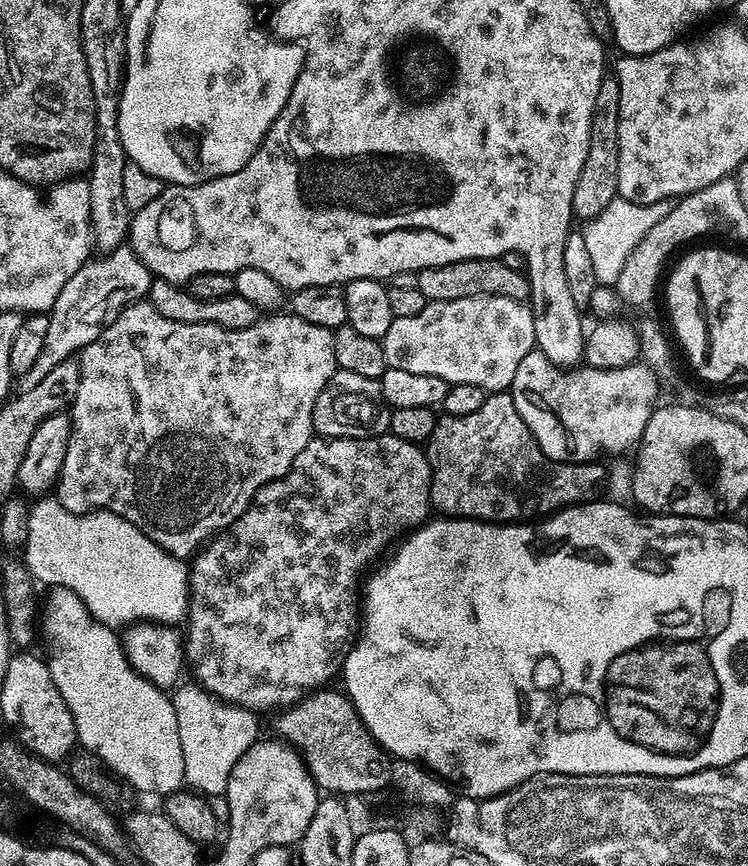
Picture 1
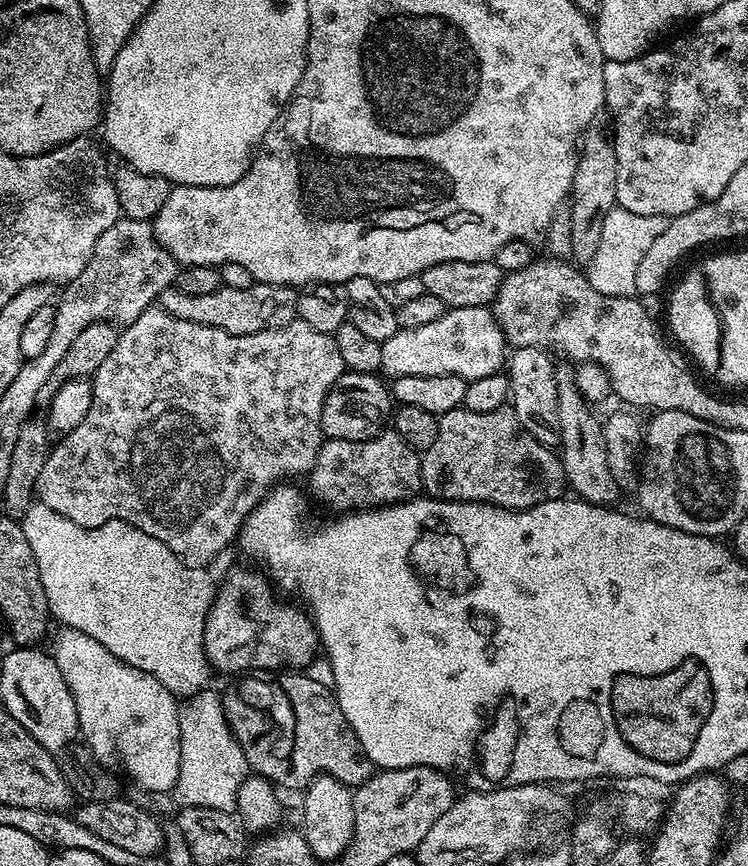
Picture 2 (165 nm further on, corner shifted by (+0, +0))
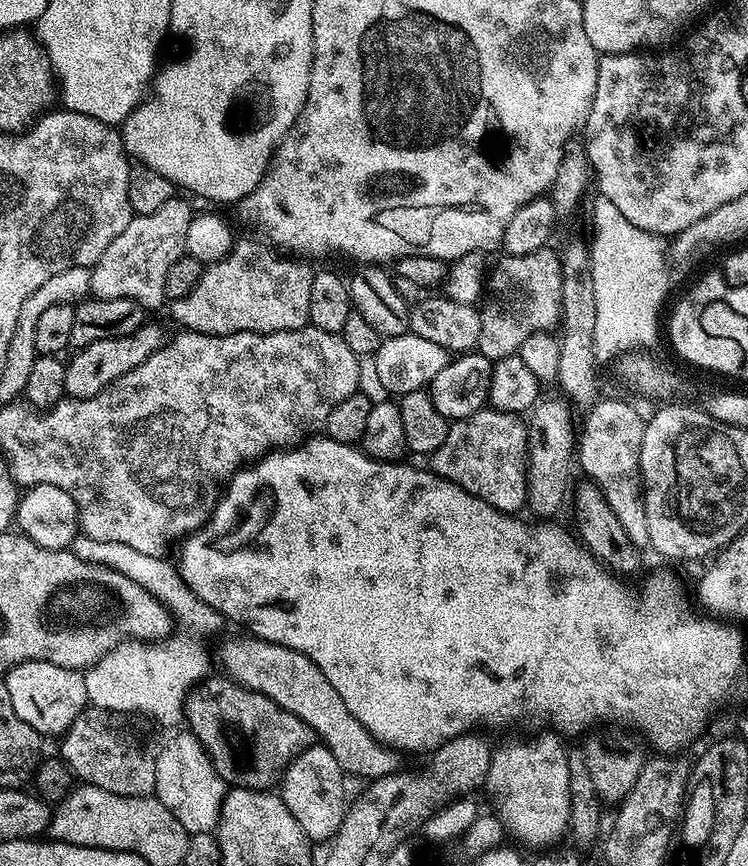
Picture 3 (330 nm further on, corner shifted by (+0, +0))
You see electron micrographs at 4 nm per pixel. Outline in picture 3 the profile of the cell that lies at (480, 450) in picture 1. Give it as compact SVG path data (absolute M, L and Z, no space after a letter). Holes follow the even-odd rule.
M485 406L479 412L470 414L470 418L449 423L446 442L442 442L442 446L438 446L438 450L431 453L431 471L444 480L462 486L462 490L482 498L499 512L519 513L519 508L523 509L528 502L527 434L528 425L517 413L499 412L497 408Z

